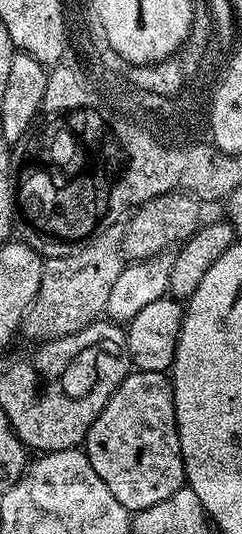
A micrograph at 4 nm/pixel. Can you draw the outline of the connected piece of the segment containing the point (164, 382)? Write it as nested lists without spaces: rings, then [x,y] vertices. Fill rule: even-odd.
[[[141,369],[129,372],[114,395],[110,395],[106,407],[102,407],[98,419],[94,419],[88,436],[84,438],[83,448],[90,459],[90,467],[98,471],[98,476],[102,478],[102,483],[106,483],[106,487],[110,487],[114,499],[118,499],[118,503],[122,503],[122,507],[129,511],[154,507],[154,503],[162,503],[162,499],[170,499],[174,491],[185,488],[184,460],[178,439],[171,376]]]

